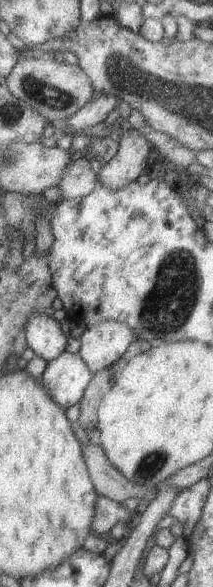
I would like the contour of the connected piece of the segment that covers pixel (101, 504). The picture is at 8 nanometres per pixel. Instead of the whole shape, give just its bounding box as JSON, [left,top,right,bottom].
[91,495,136,539]

